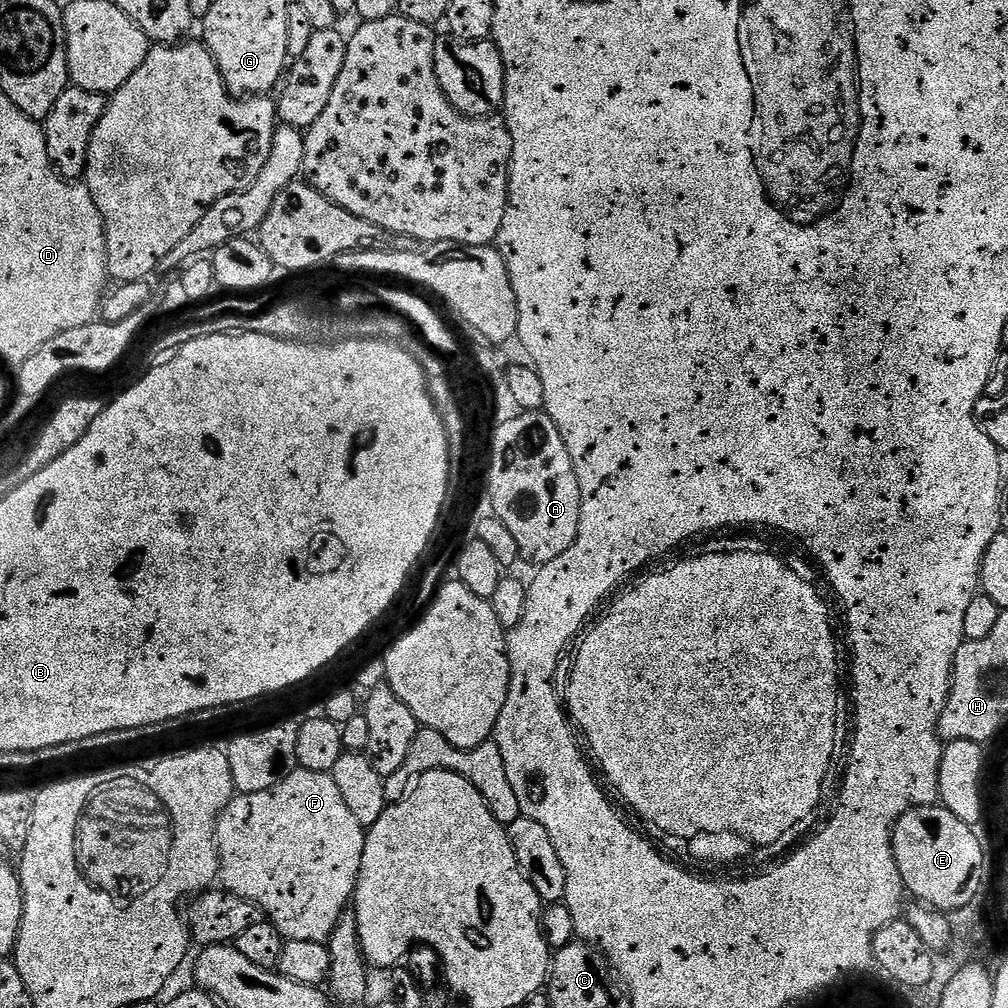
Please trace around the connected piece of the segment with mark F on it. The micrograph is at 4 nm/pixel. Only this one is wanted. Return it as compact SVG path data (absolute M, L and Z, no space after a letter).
M297 767L278 786L258 794L236 794L216 824L223 887L260 907L285 940L327 944L334 926L349 911L362 866L366 830L346 807L334 778L327 772Z

